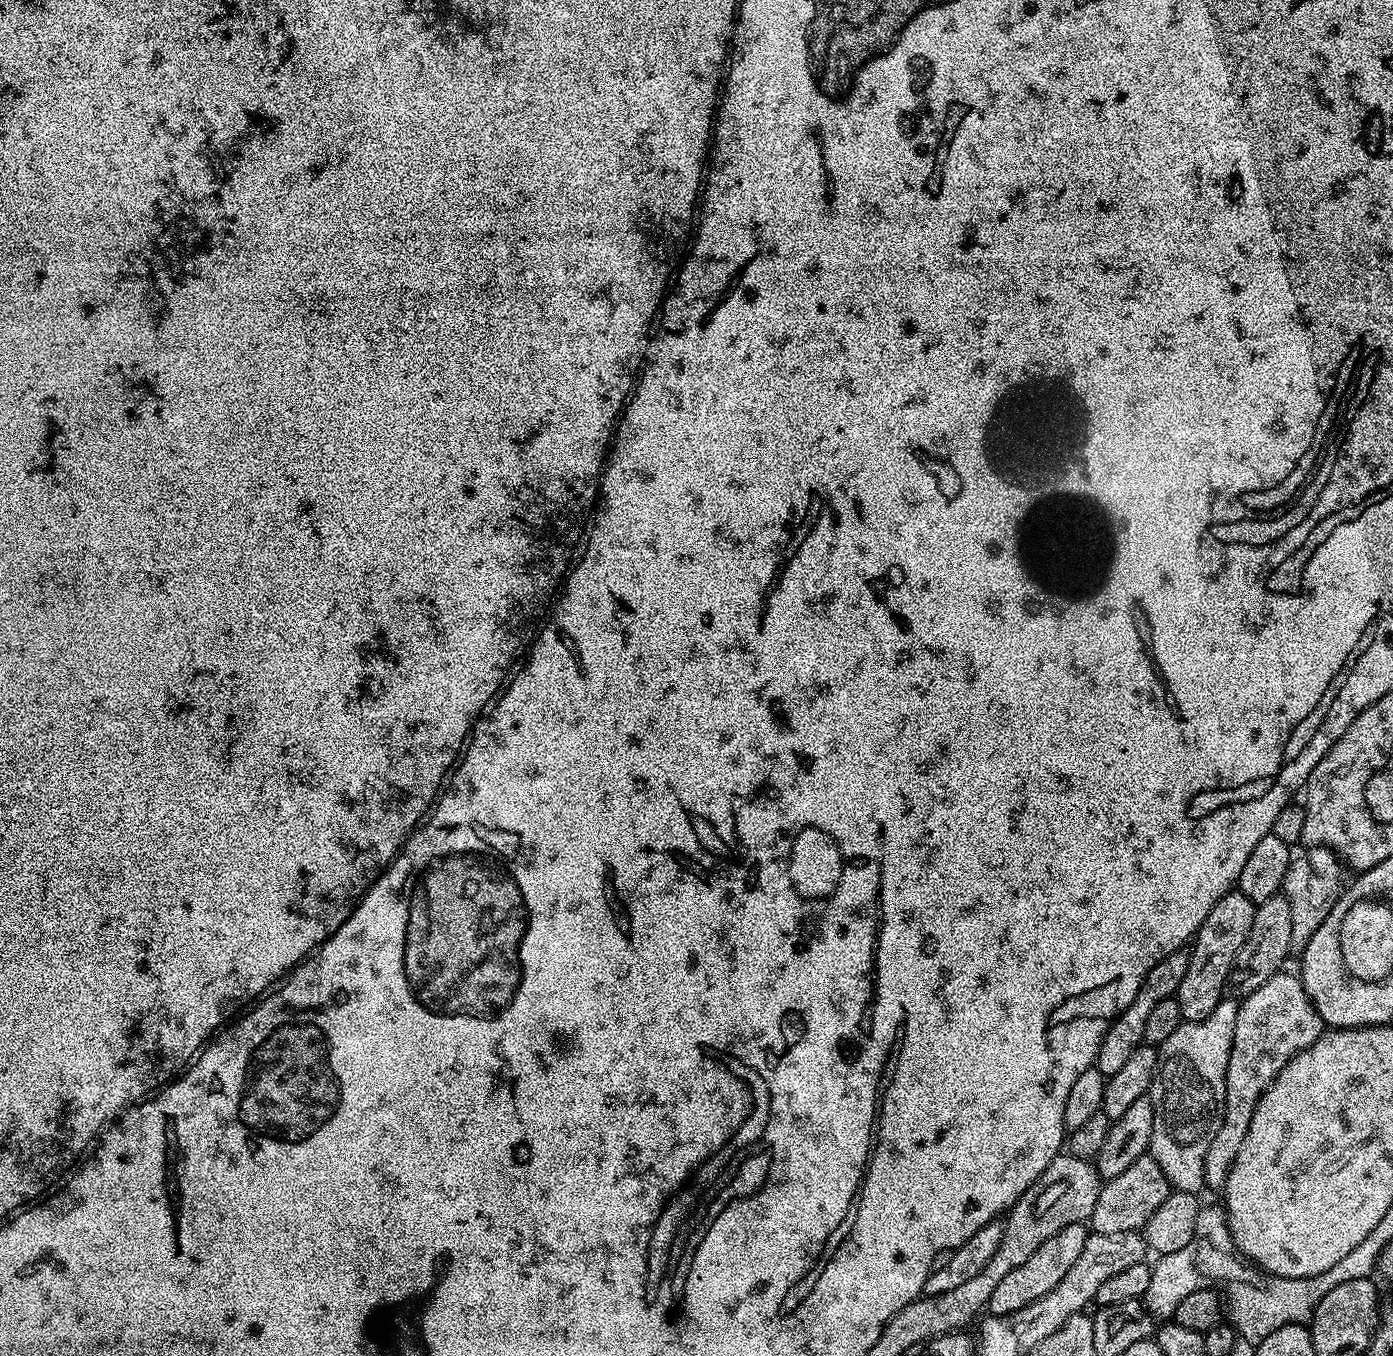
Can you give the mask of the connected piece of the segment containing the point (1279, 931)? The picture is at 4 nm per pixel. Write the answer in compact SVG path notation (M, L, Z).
M1282 894L1266 898L1266 902L1256 905L1254 926L1250 926L1250 934L1246 934L1246 942L1242 942L1242 950L1234 958L1234 966L1228 975L1227 995L1232 998L1243 998L1254 994L1262 982L1266 982L1274 973L1285 967L1284 959L1290 956L1290 902Z

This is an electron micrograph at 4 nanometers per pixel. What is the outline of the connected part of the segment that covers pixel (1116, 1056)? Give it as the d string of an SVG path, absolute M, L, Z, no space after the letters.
M1181 950L1174 954L1166 954L1166 958L1157 962L1150 970L1150 974L1146 974L1138 994L1134 994L1134 1002L1130 1002L1130 1006L1126 1006L1126 1010L1119 1012L1116 1019L1109 1023L1102 1046L1098 1046L1094 1065L1105 1078L1118 1074L1120 1067L1133 1056L1134 1050L1138 1050L1144 1043L1146 1021L1150 1013L1153 1012L1154 1006L1158 1006L1158 1002L1171 1000L1175 997L1178 986L1182 986L1182 978L1186 975L1187 965L1187 951Z

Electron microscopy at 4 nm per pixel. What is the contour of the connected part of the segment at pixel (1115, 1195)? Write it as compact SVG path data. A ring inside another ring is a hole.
M1147 1154L1139 1156L1118 1178L1101 1183L1098 1202L1094 1202L1094 1210L1090 1221L1092 1232L1098 1234L1122 1234L1123 1232L1140 1232L1144 1223L1166 1202L1170 1185L1166 1174L1162 1174L1162 1166L1154 1162Z

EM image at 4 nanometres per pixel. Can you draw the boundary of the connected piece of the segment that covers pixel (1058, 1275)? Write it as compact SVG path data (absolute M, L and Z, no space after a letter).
M1087 1223L1071 1224L1062 1226L1062 1230L1054 1234L1054 1238L1046 1238L1046 1242L1042 1242L1042 1246L1038 1246L1038 1250L1030 1254L1027 1262L1022 1262L1022 1266L1016 1267L1012 1273L1006 1274L1006 1278L1002 1278L1002 1282L998 1282L994 1294L990 1294L987 1311L994 1316L1009 1316L1030 1306L1030 1302L1042 1298L1042 1294L1050 1294L1050 1290L1054 1290L1054 1286L1058 1286L1062 1278L1066 1278L1078 1254L1082 1254L1082 1246L1086 1246L1089 1234L1090 1228Z

